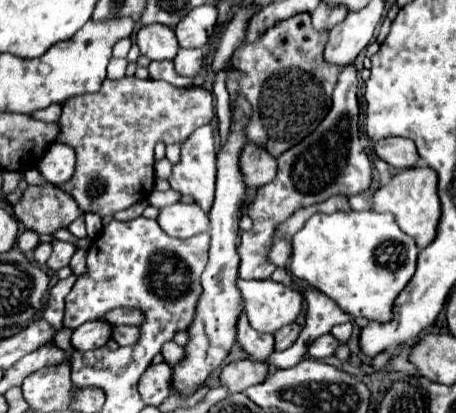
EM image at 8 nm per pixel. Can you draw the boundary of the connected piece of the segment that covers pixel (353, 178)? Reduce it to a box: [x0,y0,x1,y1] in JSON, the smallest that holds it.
[237,67,373,279]

